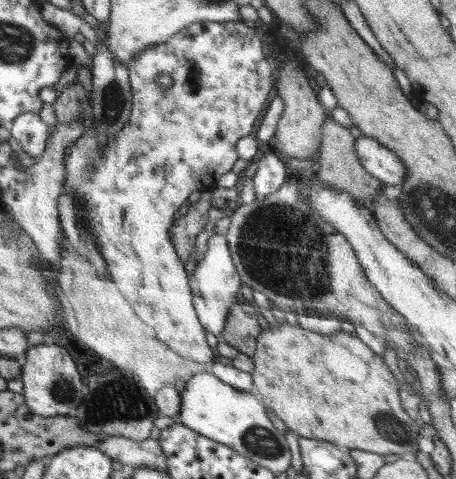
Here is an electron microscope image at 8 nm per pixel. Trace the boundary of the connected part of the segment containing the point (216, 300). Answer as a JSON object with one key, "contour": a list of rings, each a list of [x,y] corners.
{"contour":[[[214,235],[210,237],[204,258],[196,262],[196,269],[190,276],[190,288],[192,288],[192,296],[194,296],[192,302],[194,302],[196,314],[200,318],[200,324],[204,326],[206,332],[220,338],[230,309],[237,304],[241,283],[242,280],[236,272],[226,236]]]}

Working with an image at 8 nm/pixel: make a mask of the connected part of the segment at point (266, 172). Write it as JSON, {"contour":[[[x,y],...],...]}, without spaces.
{"contour":[[[275,152],[265,154],[259,160],[258,169],[253,176],[256,200],[270,197],[271,194],[278,192],[289,178],[290,173],[287,164],[284,164],[280,158],[277,158]]]}

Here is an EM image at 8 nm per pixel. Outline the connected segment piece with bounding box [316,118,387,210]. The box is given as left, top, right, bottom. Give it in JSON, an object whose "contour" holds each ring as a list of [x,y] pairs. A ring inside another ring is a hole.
{"contour":[[[328,118],[323,126],[323,139],[319,146],[317,158],[320,167],[316,176],[328,186],[348,191],[348,194],[351,194],[360,204],[371,210],[372,205],[375,204],[376,197],[385,192],[387,187],[375,175],[368,174],[362,160],[359,159],[358,152],[355,151],[357,141],[350,133],[349,127],[342,126],[336,123],[334,119]]]}

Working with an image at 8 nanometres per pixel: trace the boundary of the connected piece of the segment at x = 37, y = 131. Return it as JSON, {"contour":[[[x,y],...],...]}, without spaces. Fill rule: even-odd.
{"contour":[[[26,112],[8,126],[14,140],[18,141],[20,148],[29,159],[39,158],[45,150],[49,133],[48,126],[42,122],[39,114]]]}

